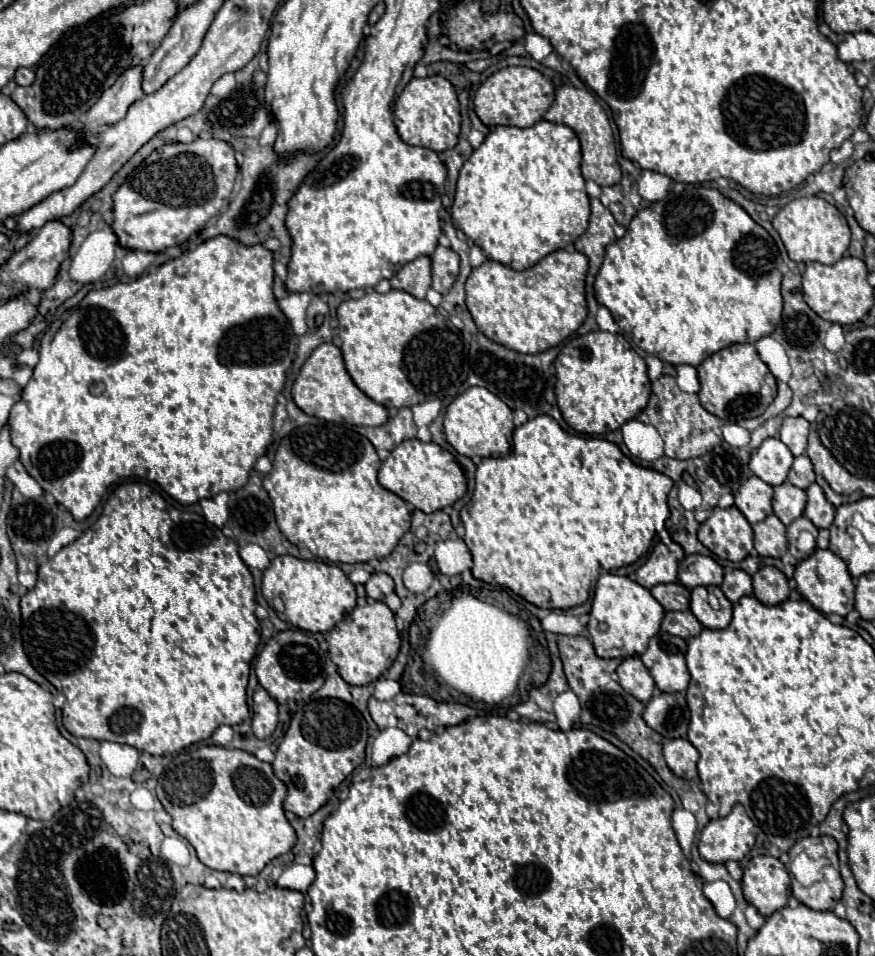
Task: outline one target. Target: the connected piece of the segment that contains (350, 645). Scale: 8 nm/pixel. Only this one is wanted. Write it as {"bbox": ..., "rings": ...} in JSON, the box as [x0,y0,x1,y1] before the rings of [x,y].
{"bbox":[327,601,401,685],"rings":[[[375,601],[365,607],[355,607],[351,615],[333,627],[327,643],[331,661],[339,667],[339,675],[351,685],[369,685],[397,659],[401,637],[393,611],[383,601]]]}

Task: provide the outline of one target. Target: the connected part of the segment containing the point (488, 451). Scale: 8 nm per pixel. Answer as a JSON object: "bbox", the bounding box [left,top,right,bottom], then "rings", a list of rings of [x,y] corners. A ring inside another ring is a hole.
{"bbox":[445,387,513,457],"rings":[[[469,387],[457,395],[445,413],[445,437],[449,445],[467,457],[505,457],[513,441],[513,411],[485,387]]]}

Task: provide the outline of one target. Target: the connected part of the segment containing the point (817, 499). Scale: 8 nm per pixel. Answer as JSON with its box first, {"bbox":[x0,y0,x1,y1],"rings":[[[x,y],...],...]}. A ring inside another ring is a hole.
{"bbox":[803,483,835,527],"rings":[[[813,483],[809,485],[807,489],[807,507],[805,507],[805,513],[803,513],[807,519],[813,521],[815,527],[831,527],[833,523],[833,517],[835,517],[835,509],[833,505],[825,499],[825,493],[823,489]]]}

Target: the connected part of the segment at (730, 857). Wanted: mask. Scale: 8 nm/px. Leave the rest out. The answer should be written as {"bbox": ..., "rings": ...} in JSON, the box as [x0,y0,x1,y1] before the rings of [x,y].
{"bbox":[699,803,760,863],"rings":[[[737,803],[727,817],[713,819],[705,825],[699,835],[699,853],[709,863],[741,861],[755,845],[760,831],[745,813],[743,805]]]}

